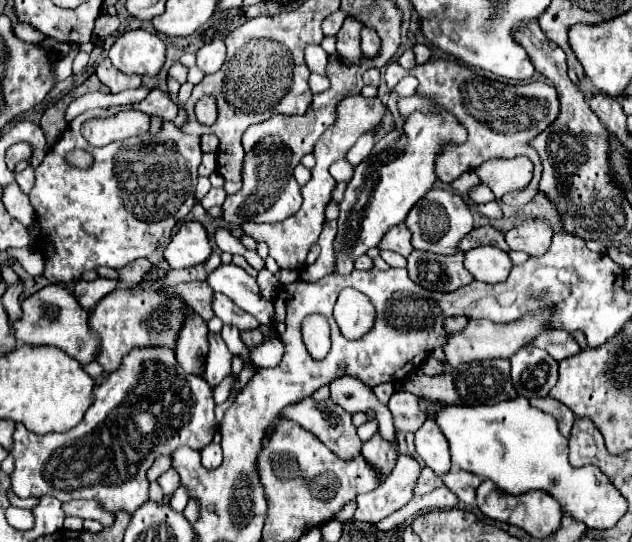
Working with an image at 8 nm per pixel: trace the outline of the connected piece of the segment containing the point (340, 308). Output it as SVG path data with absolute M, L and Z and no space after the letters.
M344 288L334 306L334 318L348 340L358 340L368 334L376 320L376 310L368 296L354 288Z

